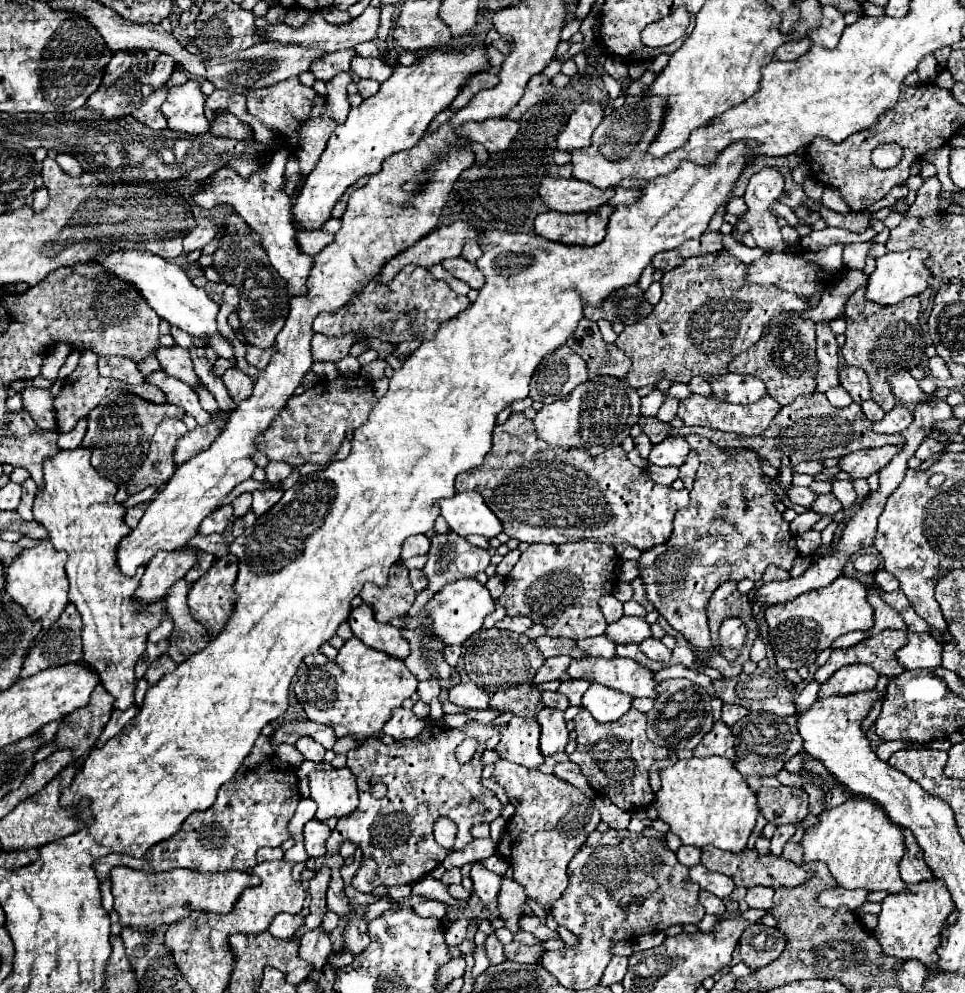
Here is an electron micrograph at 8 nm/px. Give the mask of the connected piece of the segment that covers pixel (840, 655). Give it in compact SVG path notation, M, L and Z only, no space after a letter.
M883 630L881 634L867 638L863 642L859 642L857 646L851 648L837 648L833 650L833 654L829 656L829 660L817 668L815 672L815 680L819 684L823 684L827 678L831 678L841 666L847 664L867 664L873 670L877 670L879 674L885 676L899 676L905 668L899 666L899 662L893 658L895 650L899 646L903 646L907 642L905 632L901 630Z

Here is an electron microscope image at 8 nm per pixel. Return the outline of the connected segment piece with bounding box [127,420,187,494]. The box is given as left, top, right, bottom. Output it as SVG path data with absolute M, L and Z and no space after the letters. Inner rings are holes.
M163 420L151 439L147 458L139 472L133 476L131 482L127 482L127 494L141 492L147 486L163 488L167 480L173 474L173 454L175 454L175 442L179 436L187 432L187 426L183 420Z

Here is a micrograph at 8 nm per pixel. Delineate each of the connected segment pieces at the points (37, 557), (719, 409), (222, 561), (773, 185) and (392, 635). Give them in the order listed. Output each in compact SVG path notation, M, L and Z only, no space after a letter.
M41 540L33 548L23 548L5 574L5 590L15 602L19 602L25 608L29 618L43 620L43 632L49 630L49 626L59 618L65 604L69 602L67 598L69 584L63 568L65 562L67 562L67 554L57 552L49 540Z
M691 394L689 398L679 402L679 418L685 422L685 426L707 426L707 428L715 428L715 430L723 430L741 436L756 436L762 434L771 420L775 418L775 414L779 412L779 404L765 394L763 398L759 398L759 402L753 404L729 404L729 402L721 402L715 398L707 398L707 396L699 396L699 394Z
M233 554L217 558L213 566L191 584L188 592L188 604L195 620L217 634L225 620L231 614L235 596L231 586L237 578L237 562Z
M763 168L761 172L753 174L747 184L747 192L743 196L747 212L739 216L739 220L749 226L749 232L753 234L757 246L771 246L771 252L785 250L785 242L777 226L777 216L771 212L771 206L777 202L781 192L783 176L775 168Z
M367 604L357 606L351 612L347 622L349 622L353 634L359 640L363 640L367 646L371 646L375 650L381 650L389 656L401 658L401 660L407 658L407 654L409 654L407 640L401 636L401 632L395 626L375 622L371 606L367 606Z

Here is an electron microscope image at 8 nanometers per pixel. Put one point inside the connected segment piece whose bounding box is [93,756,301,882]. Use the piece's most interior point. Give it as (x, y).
(248, 814)

